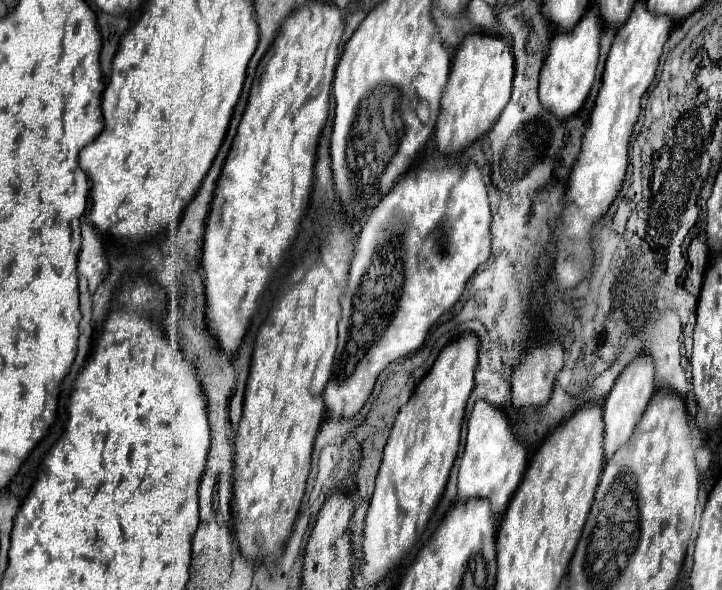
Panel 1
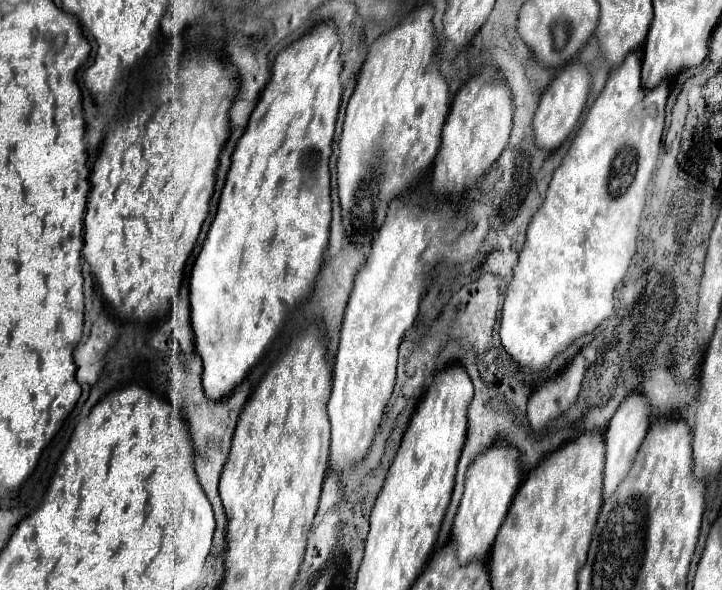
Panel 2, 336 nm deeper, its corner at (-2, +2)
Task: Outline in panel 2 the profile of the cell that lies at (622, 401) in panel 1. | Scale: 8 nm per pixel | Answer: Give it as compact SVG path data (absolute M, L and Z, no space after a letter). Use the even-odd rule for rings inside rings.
M633 392L629 394L621 406L617 408L615 416L609 422L609 440L607 440L607 432L605 432L605 446L607 446L607 456L605 456L605 474L603 474L603 496L605 500L617 490L617 486L623 482L623 478L629 474L631 464L637 456L637 450L647 434L649 428L649 416L651 416L651 408L649 402L643 394Z

